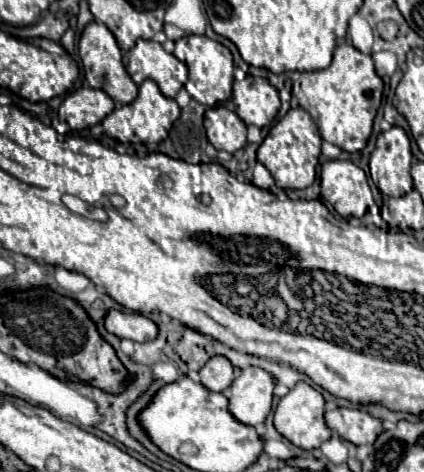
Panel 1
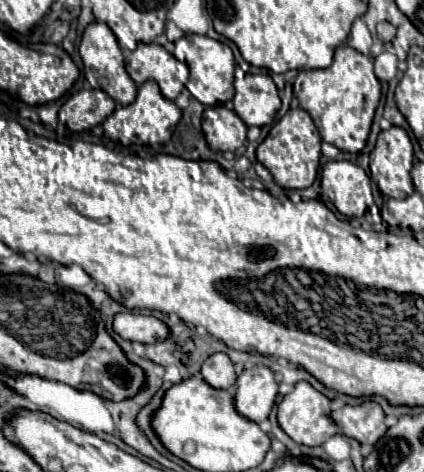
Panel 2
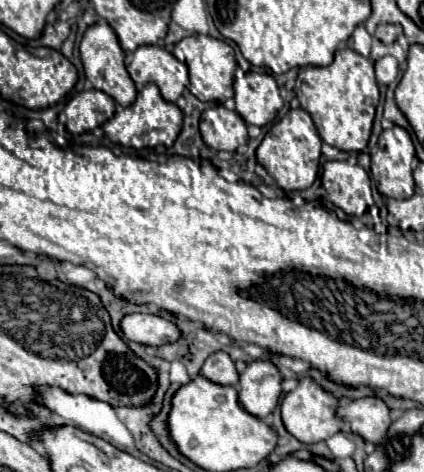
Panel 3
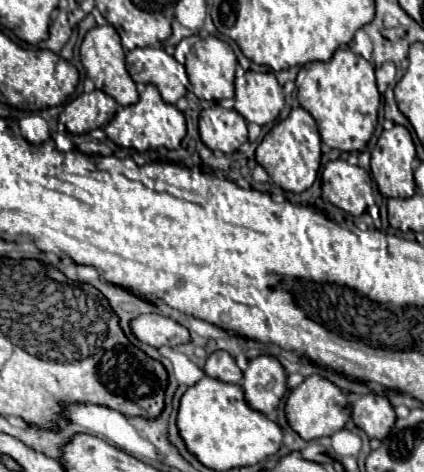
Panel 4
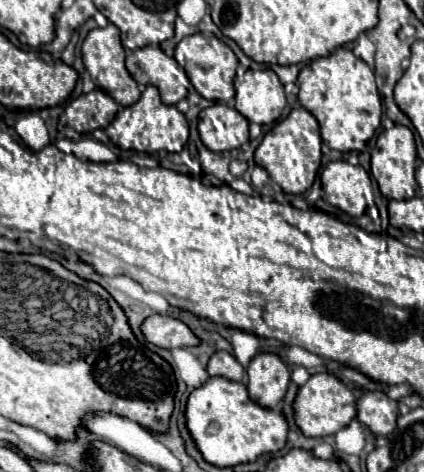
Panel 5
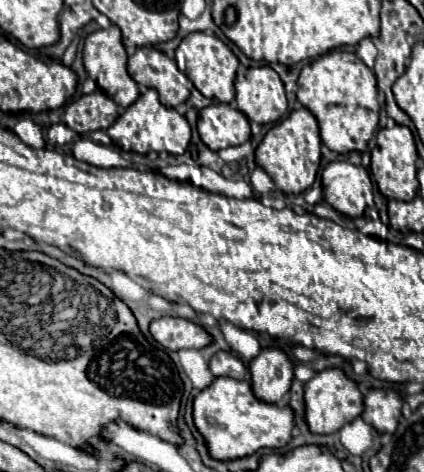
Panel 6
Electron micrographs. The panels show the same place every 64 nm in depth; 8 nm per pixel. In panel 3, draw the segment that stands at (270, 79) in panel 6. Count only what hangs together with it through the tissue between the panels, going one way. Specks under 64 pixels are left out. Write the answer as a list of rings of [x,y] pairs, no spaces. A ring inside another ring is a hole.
[[[246,72],[242,80],[234,80],[234,100],[236,112],[246,124],[264,126],[274,122],[278,110],[282,108],[282,98],[278,84],[270,74]]]

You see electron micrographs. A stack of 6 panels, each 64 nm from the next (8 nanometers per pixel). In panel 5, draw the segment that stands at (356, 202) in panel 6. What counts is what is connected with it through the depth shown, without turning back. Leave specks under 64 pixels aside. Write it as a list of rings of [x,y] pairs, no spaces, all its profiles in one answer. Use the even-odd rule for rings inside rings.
[[[344,160],[330,162],[322,170],[324,200],[350,216],[362,216],[367,206],[375,204],[372,180],[362,166],[352,166]]]

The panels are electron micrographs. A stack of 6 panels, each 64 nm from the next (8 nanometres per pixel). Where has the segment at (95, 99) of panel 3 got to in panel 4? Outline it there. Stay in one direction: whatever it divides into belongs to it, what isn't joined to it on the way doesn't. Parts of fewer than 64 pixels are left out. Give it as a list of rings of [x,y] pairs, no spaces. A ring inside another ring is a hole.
[[[94,90],[90,94],[80,94],[72,102],[66,104],[66,130],[70,134],[84,134],[96,128],[106,126],[116,114],[118,104],[112,96],[102,90]]]

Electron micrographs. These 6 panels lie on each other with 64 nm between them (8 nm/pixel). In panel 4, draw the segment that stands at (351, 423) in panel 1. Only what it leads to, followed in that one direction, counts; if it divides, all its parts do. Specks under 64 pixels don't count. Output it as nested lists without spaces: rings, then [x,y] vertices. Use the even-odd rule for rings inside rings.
[[[366,394],[352,402],[352,420],[358,428],[362,428],[370,438],[384,440],[396,422],[394,408],[386,396]]]

